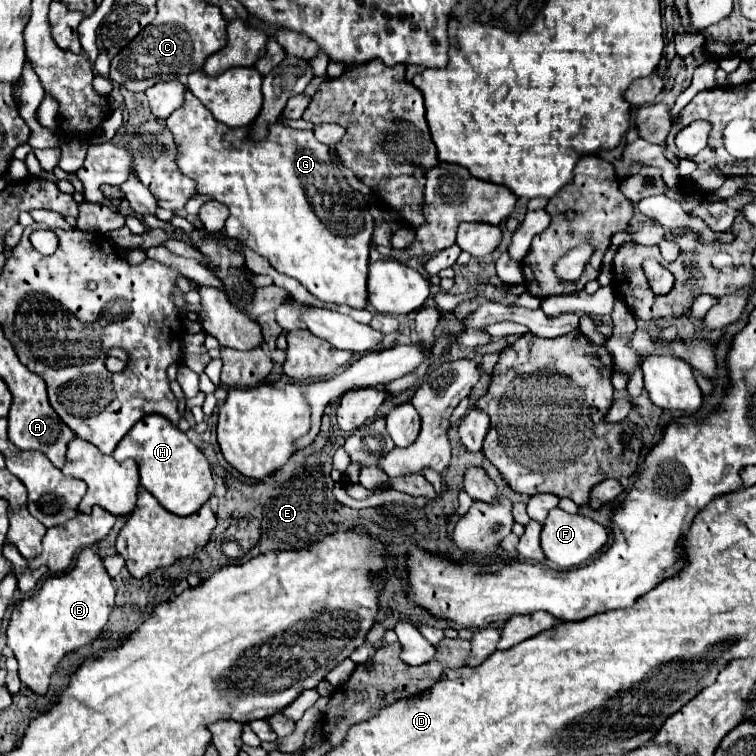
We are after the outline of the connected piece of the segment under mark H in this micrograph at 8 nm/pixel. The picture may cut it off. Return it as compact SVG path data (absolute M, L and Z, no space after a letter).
M152 414L138 420L130 432L120 440L114 454L116 460L132 458L140 468L142 486L170 512L178 516L188 516L196 512L214 490L212 472L206 456L188 440L184 432L180 432L174 424L170 424L164 416Z

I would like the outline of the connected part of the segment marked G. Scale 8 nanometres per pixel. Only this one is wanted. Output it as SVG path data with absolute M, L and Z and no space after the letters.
M186 92L186 100L184 104L172 112L172 116L166 120L166 126L172 130L174 134L174 140L178 144L178 150L180 150L180 156L178 156L178 166L180 170L192 178L196 182L196 190L198 194L208 194L212 196L214 200L218 202L224 202L228 208L230 208L230 216L226 220L226 234L240 240L242 244L246 244L250 250L254 250L256 254L264 256L274 270L286 274L286 276L292 276L296 278L310 294L314 294L316 298L324 300L324 302L332 302L332 304L346 304L350 308L366 308L366 302L368 302L368 292L366 292L366 276L368 276L368 250L370 250L370 238L372 238L372 228L374 228L374 220L372 220L372 214L368 212L368 200L362 192L354 190L348 180L342 176L342 172L336 168L332 156L330 156L330 148L326 144L320 144L316 138L314 138L314 132L312 130L294 130L290 126L284 126L280 122L276 124L270 124L268 126L268 136L262 138L260 142L256 140L250 140L250 130L252 126L248 128L228 128L226 124L220 124L218 120L214 120L212 112L208 112L208 108L204 108L204 104L200 104L200 100L196 100L196 96L192 96L192 92Z

